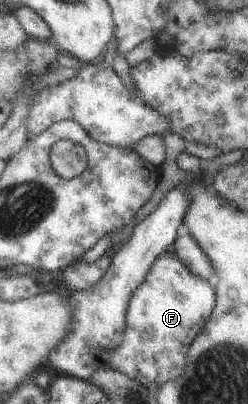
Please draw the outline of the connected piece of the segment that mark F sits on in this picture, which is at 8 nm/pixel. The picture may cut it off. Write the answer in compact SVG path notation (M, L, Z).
M171 247L155 258L135 290L127 304L121 342L110 352L106 365L148 388L153 383L161 385L181 375L188 347L214 308L215 292L207 281L192 274L174 256Z

